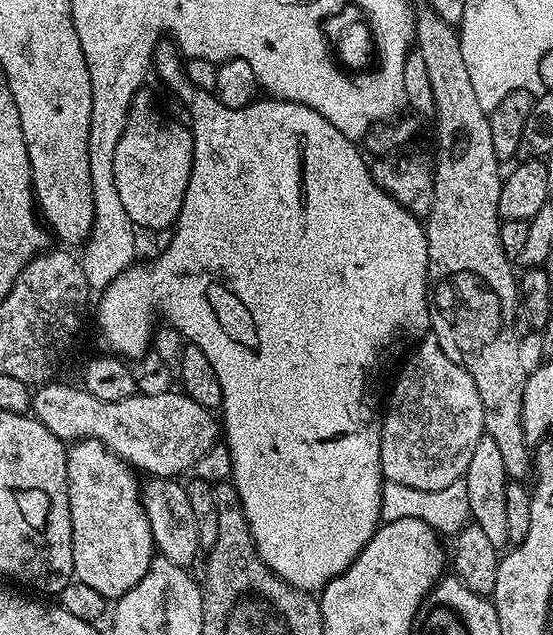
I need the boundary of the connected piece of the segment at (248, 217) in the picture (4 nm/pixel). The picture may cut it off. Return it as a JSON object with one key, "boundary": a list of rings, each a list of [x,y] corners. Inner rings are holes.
{"boundary":[[[195,90],[191,98],[191,118],[189,129],[191,139],[193,140],[193,168],[189,176],[189,188],[185,188],[185,200],[181,204],[181,212],[175,221],[172,239],[169,246],[164,250],[158,251],[148,266],[139,266],[140,264],[132,264],[125,272],[121,272],[121,276],[117,276],[117,280],[113,280],[101,293],[99,298],[99,330],[103,333],[103,342],[108,346],[112,355],[118,356],[124,360],[132,360],[131,358],[139,358],[143,353],[148,353],[149,347],[153,342],[153,325],[155,314],[163,314],[162,321],[168,326],[175,327],[184,339],[190,345],[201,348],[201,352],[205,352],[205,356],[209,356],[209,364],[213,364],[213,372],[217,372],[217,380],[223,389],[223,405],[221,407],[221,434],[225,439],[228,451],[231,453],[232,470],[230,481],[237,488],[239,499],[243,505],[243,511],[247,517],[247,523],[251,529],[251,535],[255,541],[255,550],[261,556],[261,560],[273,571],[277,576],[281,576],[281,580],[285,580],[291,586],[296,586],[298,590],[306,590],[308,592],[322,591],[324,586],[332,582],[334,578],[341,572],[345,572],[349,568],[349,564],[358,556],[365,548],[365,544],[369,544],[369,540],[374,536],[375,531],[381,525],[379,509],[381,508],[381,491],[383,491],[384,477],[381,468],[381,428],[383,427],[383,419],[381,410],[375,407],[375,402],[371,398],[367,398],[367,377],[375,370],[375,365],[379,362],[379,357],[383,354],[386,346],[394,344],[398,338],[415,338],[419,340],[424,337],[431,329],[431,308],[429,305],[429,283],[427,281],[427,231],[424,223],[416,218],[411,211],[406,210],[403,205],[397,201],[391,194],[386,194],[374,178],[371,176],[369,162],[363,159],[363,154],[358,150],[356,143],[352,139],[347,138],[341,132],[337,132],[337,128],[333,128],[333,124],[329,124],[329,120],[325,120],[325,116],[321,116],[321,112],[317,112],[313,108],[309,108],[300,102],[286,102],[284,98],[274,96],[264,97],[262,100],[256,100],[241,108],[229,108],[225,104],[221,104],[214,93],[205,90]]]}

